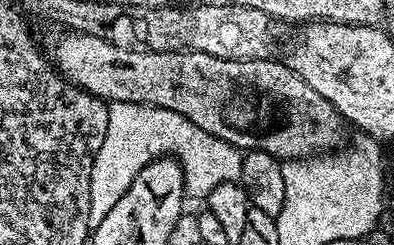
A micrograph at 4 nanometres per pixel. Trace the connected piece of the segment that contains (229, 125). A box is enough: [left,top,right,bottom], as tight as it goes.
[52,31,347,162]

